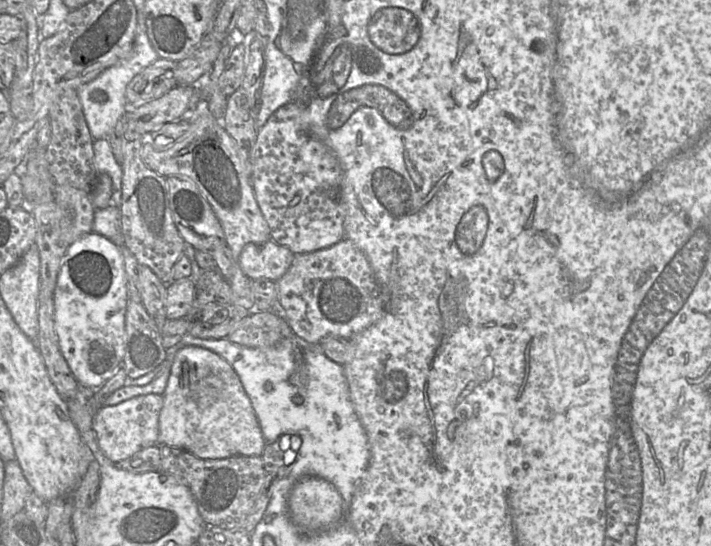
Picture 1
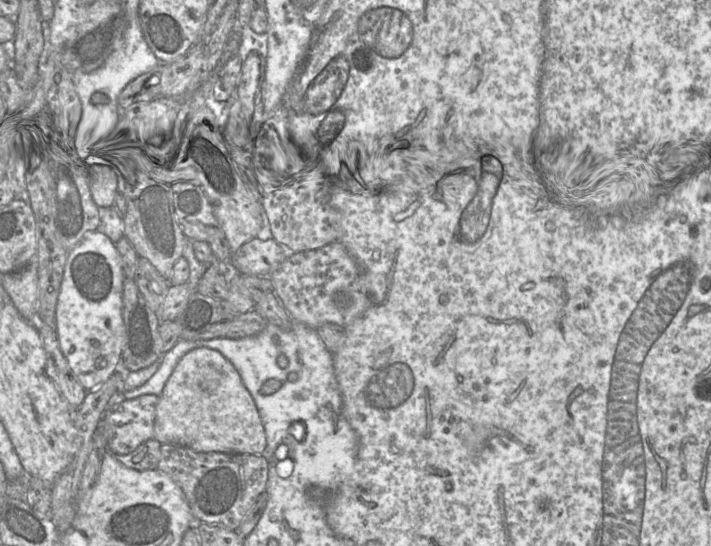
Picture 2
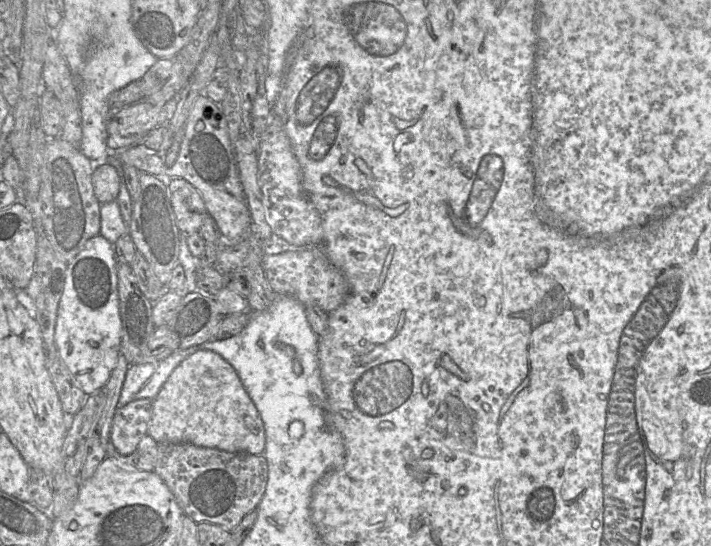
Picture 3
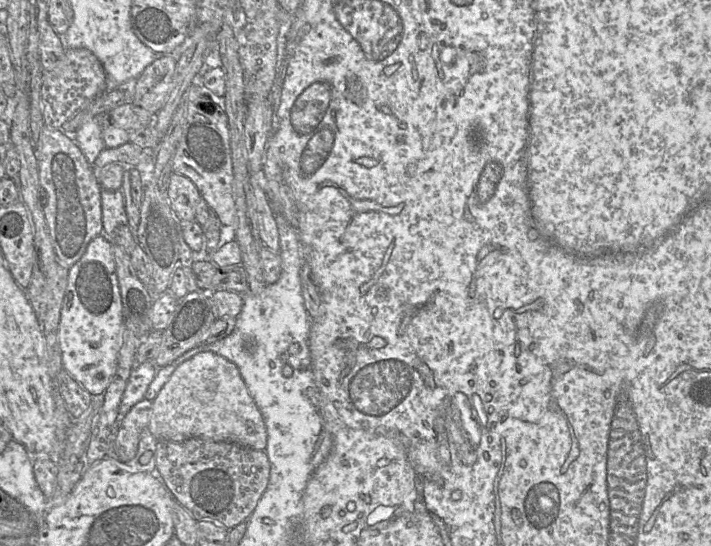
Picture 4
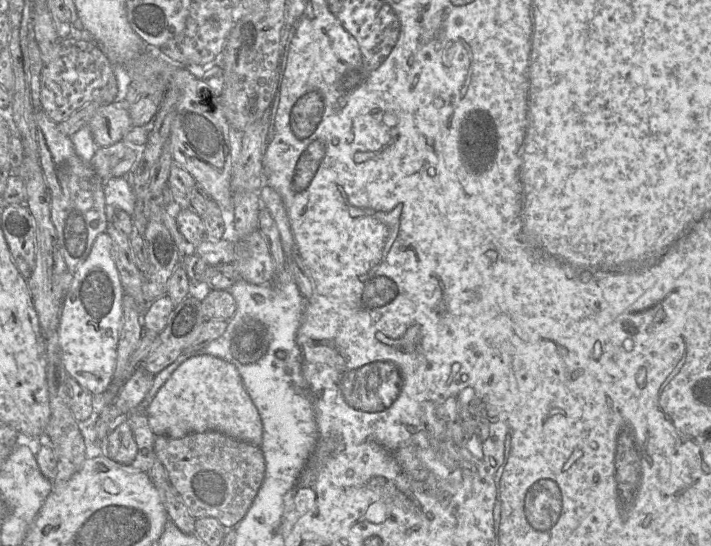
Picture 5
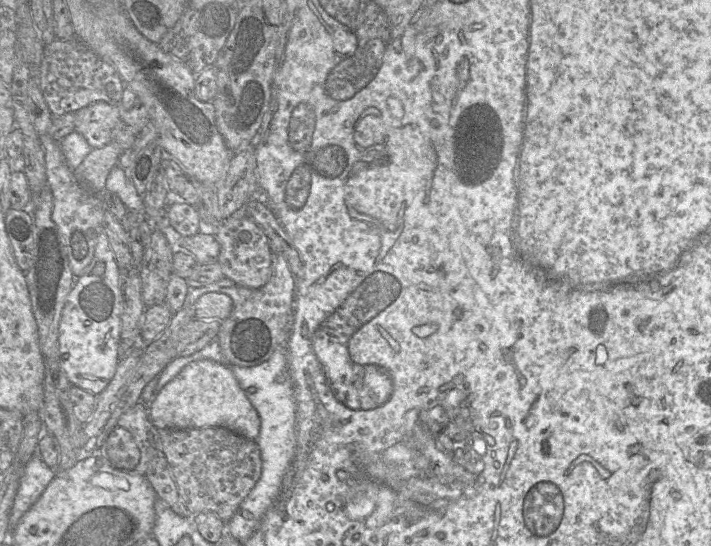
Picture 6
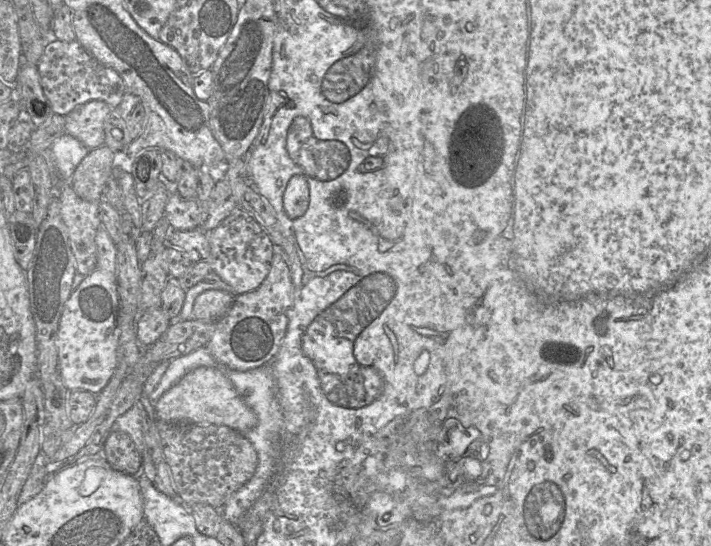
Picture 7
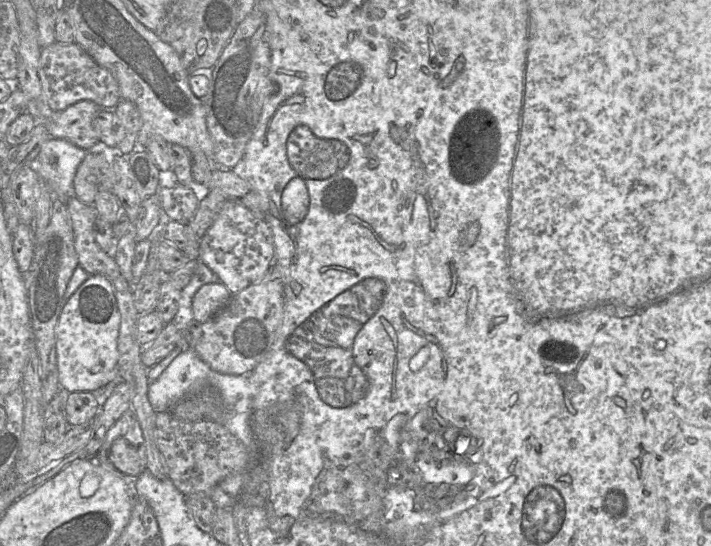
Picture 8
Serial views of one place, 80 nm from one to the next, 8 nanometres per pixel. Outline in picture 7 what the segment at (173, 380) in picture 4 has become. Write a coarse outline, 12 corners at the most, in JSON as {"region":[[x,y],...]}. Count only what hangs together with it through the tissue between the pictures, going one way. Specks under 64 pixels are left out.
{"region":[[216,367],[187,373],[154,403],[166,423],[258,422]]}

